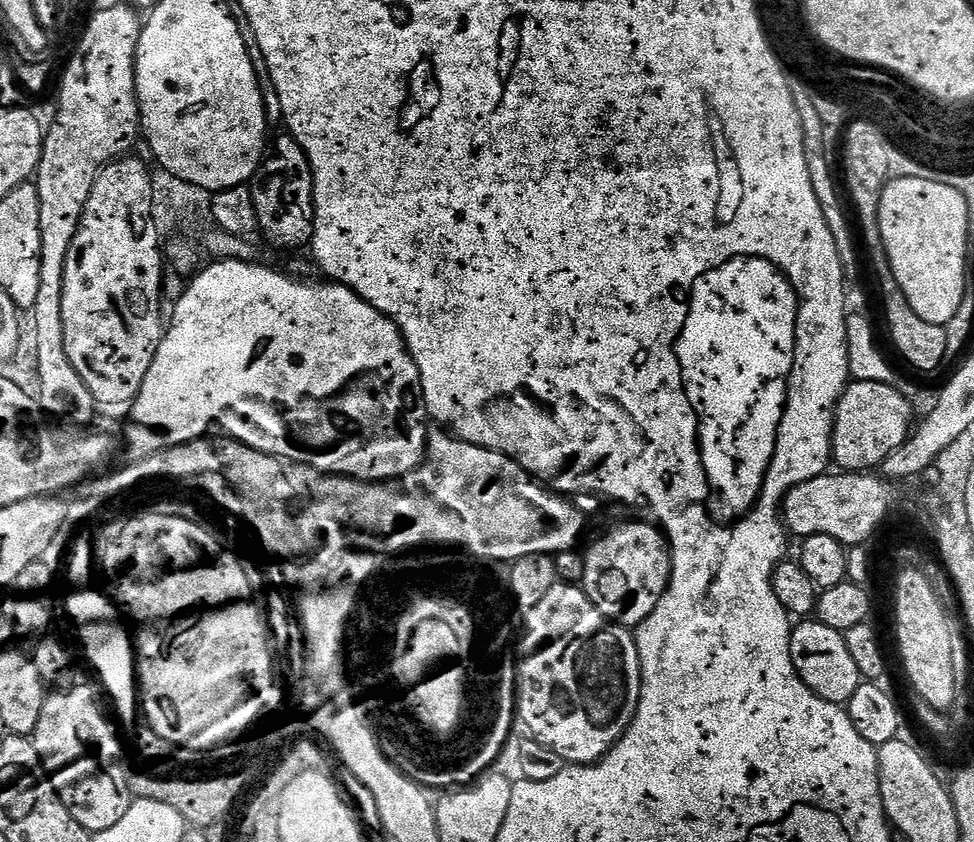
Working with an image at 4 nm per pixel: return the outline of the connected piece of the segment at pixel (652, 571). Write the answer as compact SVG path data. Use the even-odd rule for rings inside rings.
M635 522L612 528L589 546L584 558L584 593L602 610L606 619L634 630L650 614L668 589L672 554L663 532L654 524Z

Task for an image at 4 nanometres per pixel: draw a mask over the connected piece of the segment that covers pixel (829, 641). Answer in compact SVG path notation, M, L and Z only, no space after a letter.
M815 618L805 619L793 627L790 658L802 682L806 682L806 686L810 686L810 690L814 690L818 698L831 704L847 705L848 700L854 698L854 690L858 690L858 686L862 683L858 665L850 655L850 650L846 650L844 634L830 626L822 626Z

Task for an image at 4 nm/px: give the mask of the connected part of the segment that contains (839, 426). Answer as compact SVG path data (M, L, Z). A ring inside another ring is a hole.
M855 381L845 388L840 395L836 407L836 421L832 427L832 459L837 469L845 472L868 472L879 469L890 454L907 443L914 428L914 413L911 399L905 394L903 396L899 390L895 384L868 381Z

